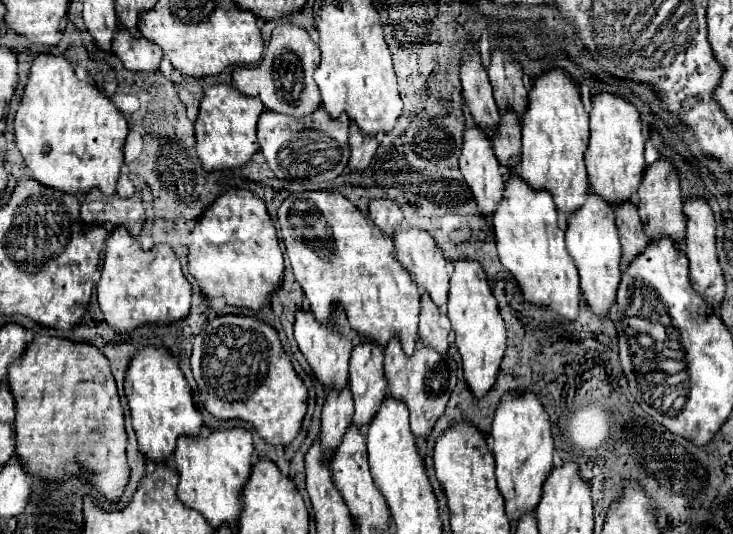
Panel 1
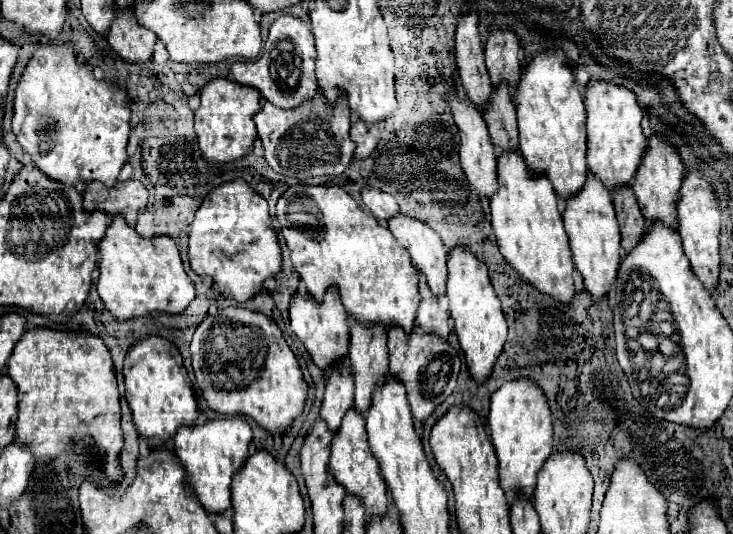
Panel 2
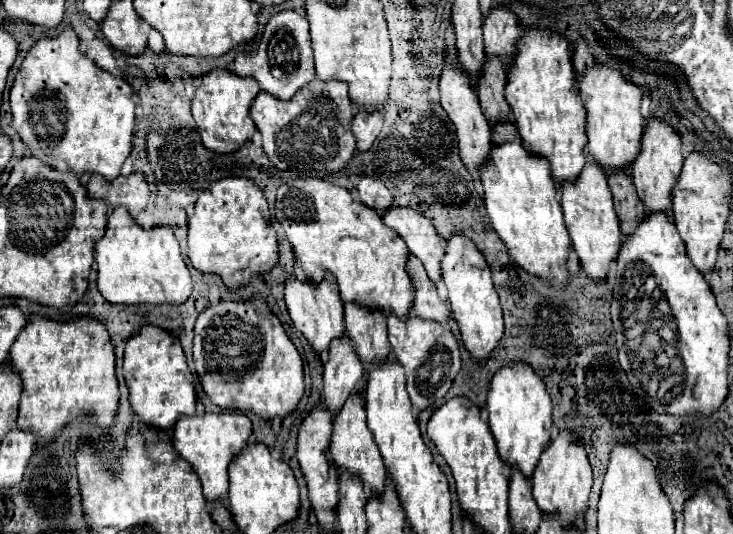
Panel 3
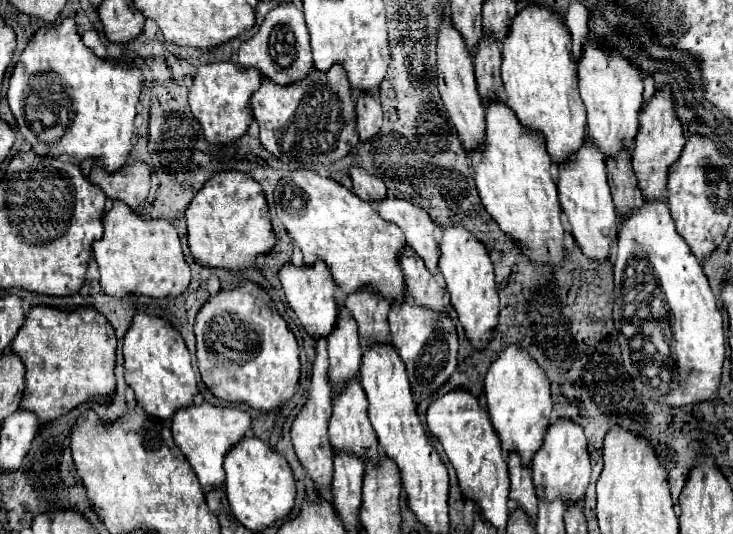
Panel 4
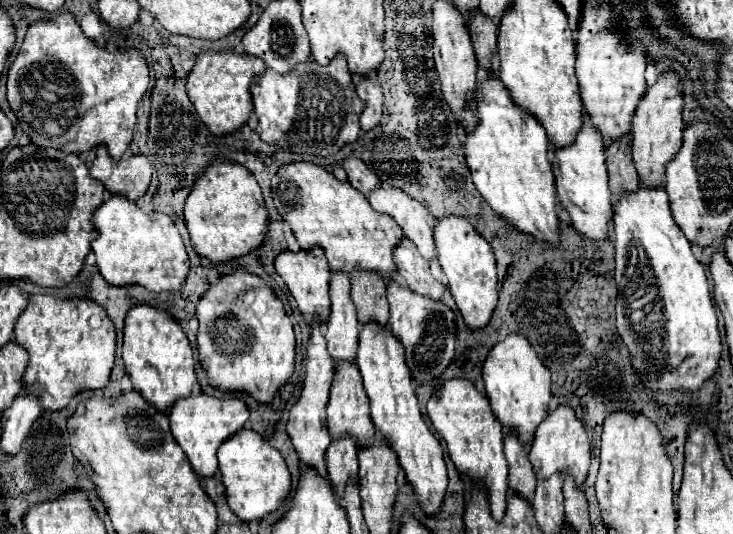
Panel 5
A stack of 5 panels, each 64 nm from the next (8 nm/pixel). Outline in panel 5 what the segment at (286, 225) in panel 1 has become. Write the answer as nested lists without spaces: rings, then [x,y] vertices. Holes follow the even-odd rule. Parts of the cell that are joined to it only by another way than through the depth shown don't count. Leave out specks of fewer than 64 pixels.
[[[312,162],[280,166],[272,178],[272,198],[280,216],[290,224],[300,248],[308,250],[320,244],[332,270],[350,272],[358,266],[362,270],[376,270],[386,278],[396,270],[392,250],[404,236],[402,228],[392,216],[376,212],[350,182],[338,180],[326,168]]]

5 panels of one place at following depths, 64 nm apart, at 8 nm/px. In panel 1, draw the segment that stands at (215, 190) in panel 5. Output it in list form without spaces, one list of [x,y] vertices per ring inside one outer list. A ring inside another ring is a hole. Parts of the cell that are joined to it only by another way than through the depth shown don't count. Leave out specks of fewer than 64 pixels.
[[[250,190],[222,192],[196,220],[188,250],[190,274],[210,300],[224,298],[228,306],[258,310],[268,300],[270,290],[282,282],[284,260],[276,228],[264,200]]]

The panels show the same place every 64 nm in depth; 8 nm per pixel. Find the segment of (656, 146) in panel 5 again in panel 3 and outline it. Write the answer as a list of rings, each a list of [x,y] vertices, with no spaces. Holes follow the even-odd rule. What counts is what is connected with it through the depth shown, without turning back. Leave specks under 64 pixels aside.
[[[658,116],[648,118],[648,124],[646,124],[644,134],[642,134],[642,142],[640,142],[640,154],[636,156],[636,160],[630,166],[634,186],[638,190],[640,200],[644,202],[648,214],[650,212],[660,212],[660,210],[668,212],[672,208],[670,192],[672,192],[672,186],[676,184],[682,162],[684,162],[682,140],[680,140],[680,134],[676,132],[676,128],[672,124],[666,124]]]

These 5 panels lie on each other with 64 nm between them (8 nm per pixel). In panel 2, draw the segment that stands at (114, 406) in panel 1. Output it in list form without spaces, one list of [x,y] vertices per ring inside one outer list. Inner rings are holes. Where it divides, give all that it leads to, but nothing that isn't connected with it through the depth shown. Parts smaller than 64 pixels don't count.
[[[32,328],[16,342],[12,356],[8,360],[8,376],[18,386],[18,420],[16,436],[20,442],[32,446],[34,460],[38,464],[48,464],[54,456],[72,448],[72,440],[94,440],[94,452],[104,456],[104,470],[108,478],[120,478],[118,454],[122,450],[122,428],[120,428],[120,394],[116,386],[114,364],[104,340],[86,330],[60,332],[54,328]]]

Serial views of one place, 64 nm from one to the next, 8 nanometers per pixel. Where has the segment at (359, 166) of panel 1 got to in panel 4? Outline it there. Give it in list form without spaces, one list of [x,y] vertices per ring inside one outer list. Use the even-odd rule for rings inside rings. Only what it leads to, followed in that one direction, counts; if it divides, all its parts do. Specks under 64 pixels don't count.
[[[358,92],[358,106],[356,106],[356,122],[360,140],[372,138],[382,126],[382,108],[378,100],[378,92]]]

